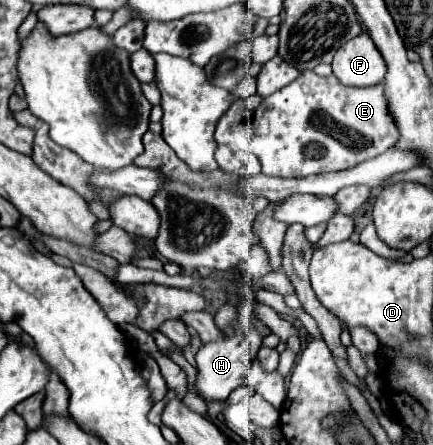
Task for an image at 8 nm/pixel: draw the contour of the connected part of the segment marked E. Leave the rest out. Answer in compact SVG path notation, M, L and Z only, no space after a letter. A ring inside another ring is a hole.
M304 71L290 85L262 101L251 120L252 126L245 126L245 131L241 125L247 122L245 107L240 101L235 105L217 123L216 149L218 145L228 145L256 153L262 163L262 173L270 177L308 177L350 169L374 159L398 141L394 117L386 107L384 83L378 83L378 87L342 87L334 75L320 77L314 71Z

